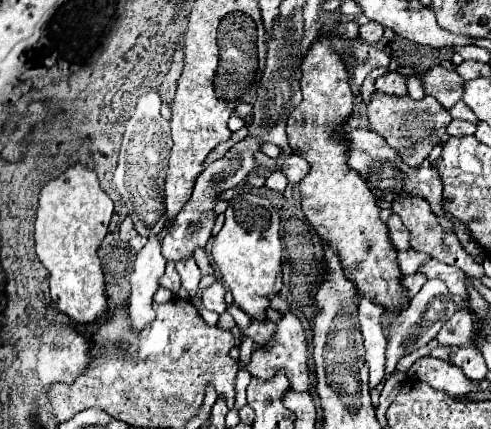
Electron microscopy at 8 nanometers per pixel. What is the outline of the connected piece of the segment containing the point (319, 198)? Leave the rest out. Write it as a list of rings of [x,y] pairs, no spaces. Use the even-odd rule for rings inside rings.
[[[322,38],[312,44],[300,70],[302,102],[294,108],[286,124],[292,152],[306,158],[310,164],[308,176],[298,184],[300,208],[310,226],[322,234],[322,240],[328,240],[340,252],[344,274],[356,284],[358,292],[388,310],[402,310],[408,306],[408,298],[402,286],[396,250],[390,244],[386,224],[378,216],[378,204],[360,174],[346,164],[346,146],[332,136],[336,128],[346,124],[352,112],[352,90],[346,66],[332,50],[330,42]],[[306,184],[312,184],[312,188]]]

